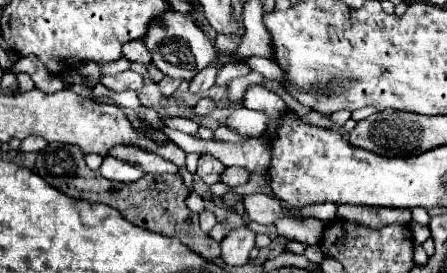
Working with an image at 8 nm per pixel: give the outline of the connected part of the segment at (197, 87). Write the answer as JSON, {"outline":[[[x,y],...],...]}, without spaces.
{"outline":[[[211,63],[207,69],[203,69],[201,73],[197,73],[189,85],[189,91],[191,93],[203,93],[207,91],[209,87],[215,85],[215,77],[217,77],[217,65]]]}

